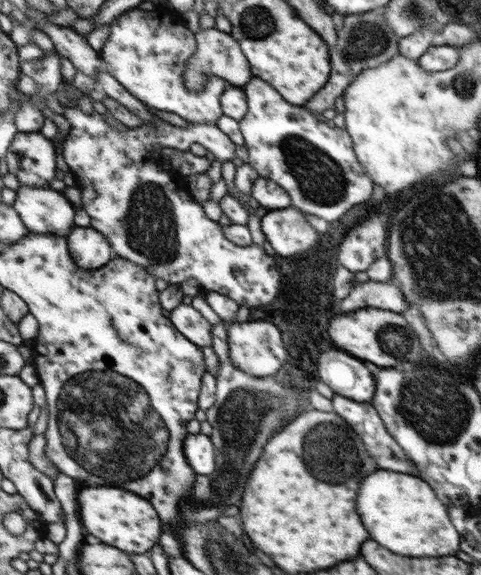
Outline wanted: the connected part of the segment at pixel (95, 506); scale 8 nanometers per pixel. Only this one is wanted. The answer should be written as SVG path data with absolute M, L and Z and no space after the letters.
M87 487L80 489L78 495L81 523L87 533L101 539L101 543L113 545L125 553L145 553L159 541L161 521L151 503L139 495L115 487Z

